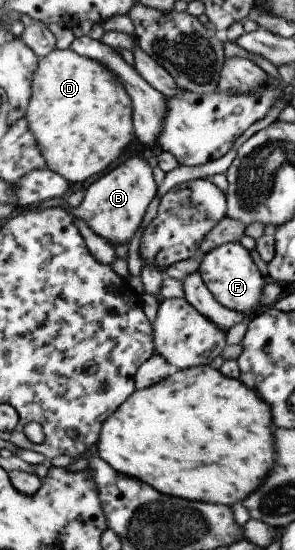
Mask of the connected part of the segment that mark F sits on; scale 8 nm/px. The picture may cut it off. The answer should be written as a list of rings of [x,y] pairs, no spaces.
[[[226,242],[226,244],[220,244],[218,248],[210,250],[202,258],[202,264],[198,270],[202,281],[214,299],[225,308],[242,312],[247,319],[263,309],[260,307],[260,298],[262,298],[262,290],[264,290],[268,278],[262,276],[250,251],[246,250],[240,242]]]

